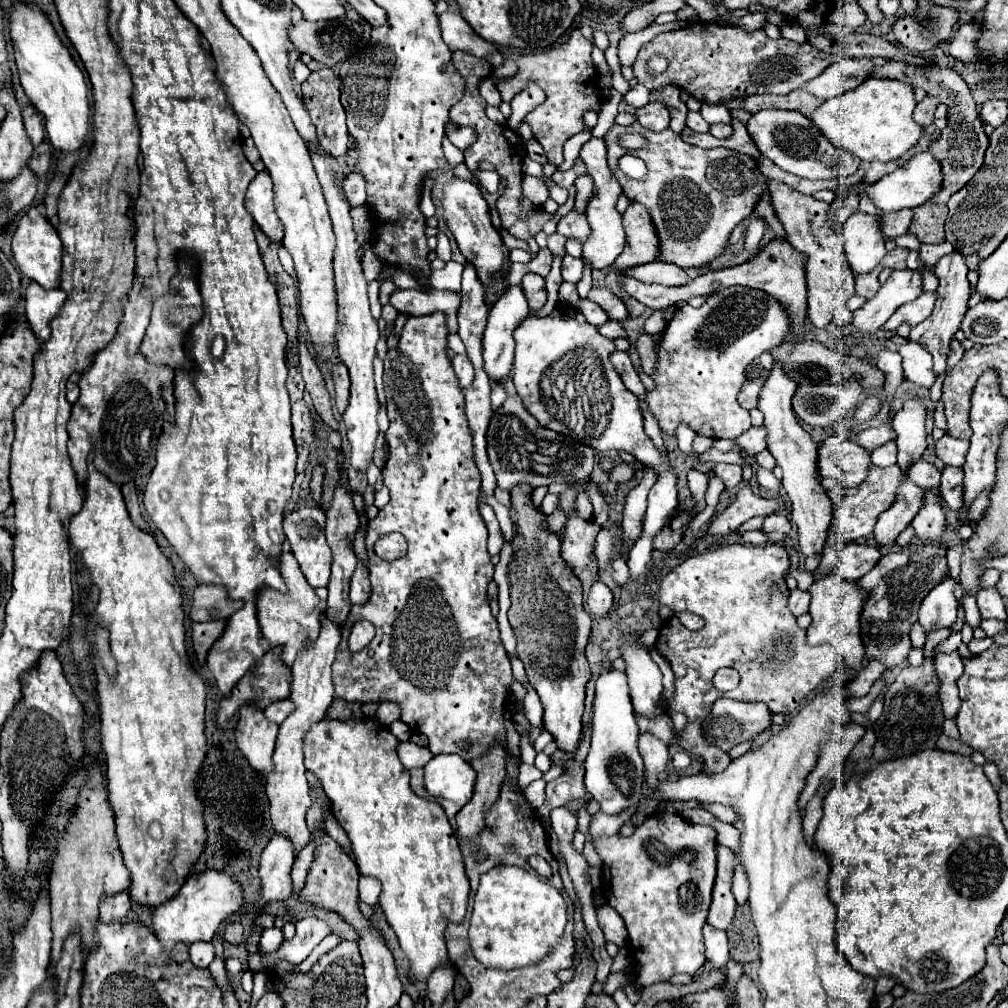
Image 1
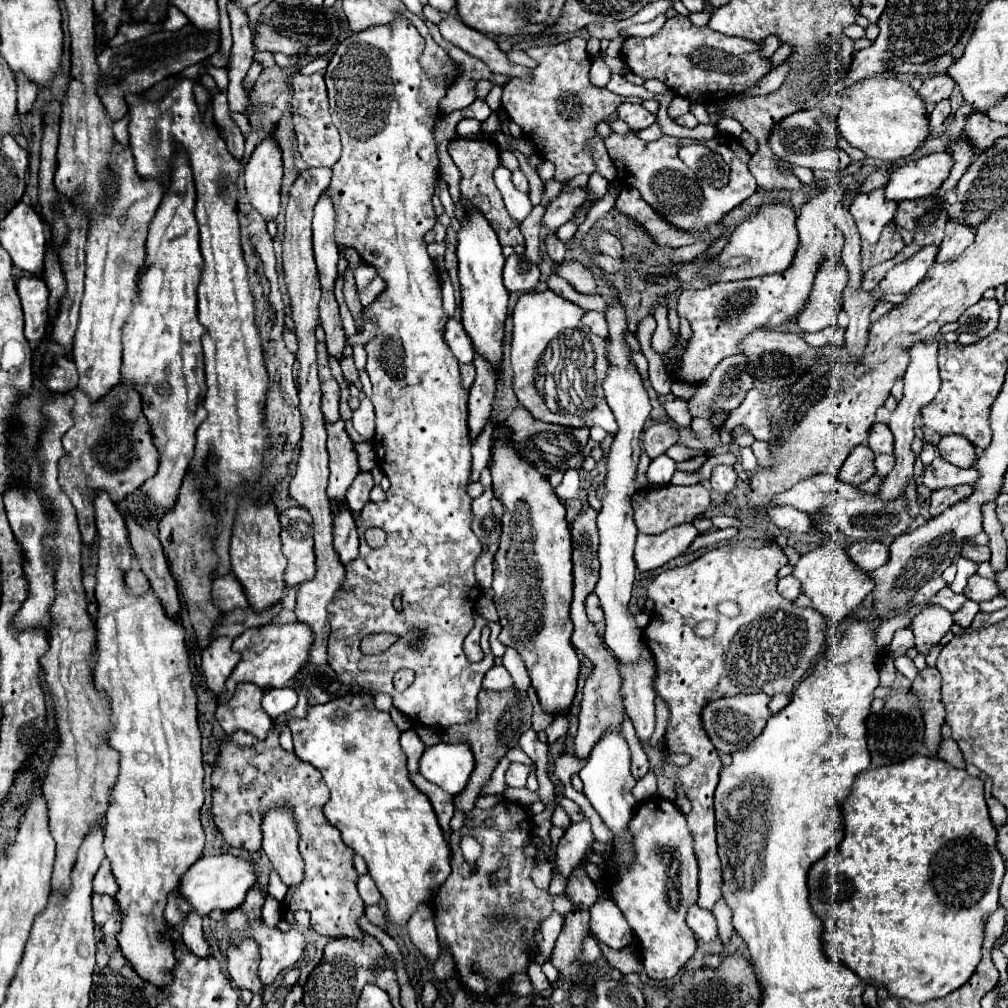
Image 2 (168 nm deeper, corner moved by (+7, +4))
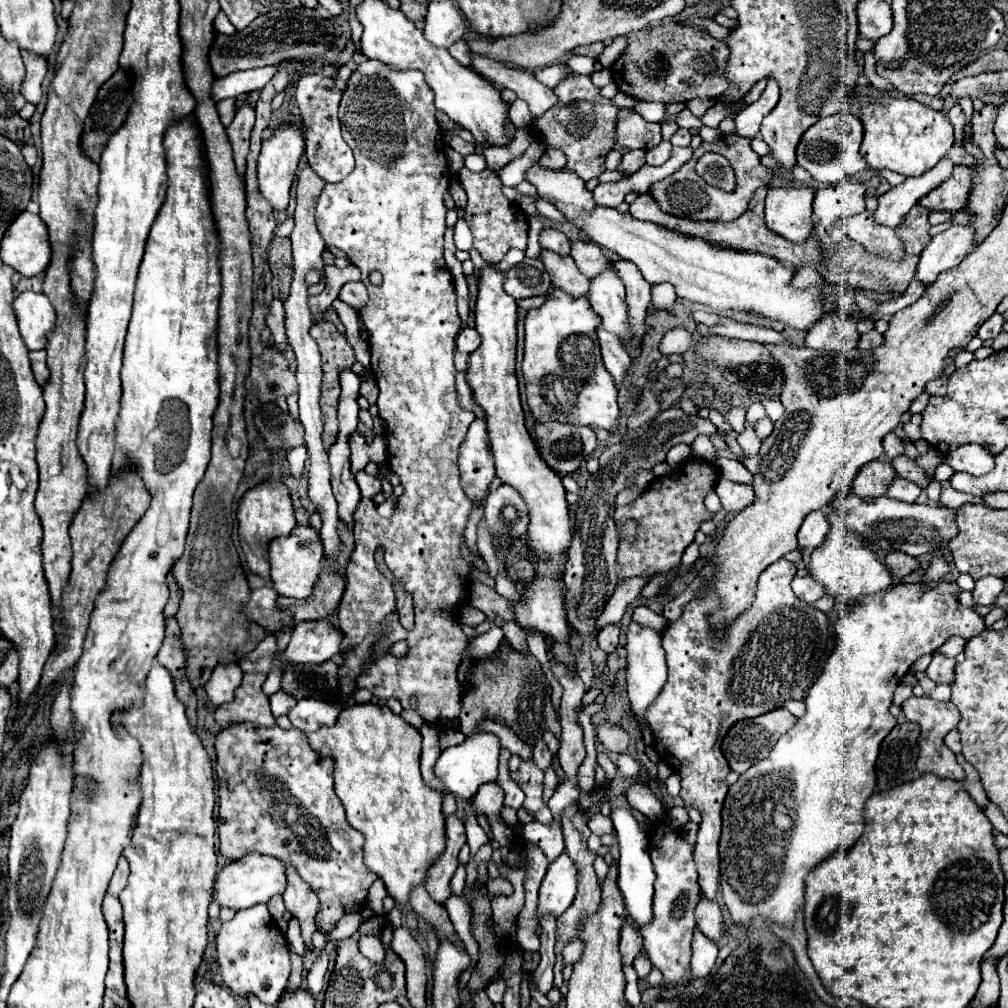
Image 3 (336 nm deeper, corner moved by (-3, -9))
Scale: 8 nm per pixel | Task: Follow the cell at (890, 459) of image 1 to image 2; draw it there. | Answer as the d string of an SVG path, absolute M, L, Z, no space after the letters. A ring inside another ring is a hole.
M876 455L876 461L874 461L876 473L878 473L880 477L886 477L886 475L892 471L894 463L896 463L894 455Z

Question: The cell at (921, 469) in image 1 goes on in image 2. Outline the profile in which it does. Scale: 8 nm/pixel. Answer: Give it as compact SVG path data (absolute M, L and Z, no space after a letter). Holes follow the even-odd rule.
M936 457L932 465L924 471L922 483L928 489L942 489L942 487L956 487L956 485L974 485L978 481L978 471L976 469L960 469L948 463L942 457Z

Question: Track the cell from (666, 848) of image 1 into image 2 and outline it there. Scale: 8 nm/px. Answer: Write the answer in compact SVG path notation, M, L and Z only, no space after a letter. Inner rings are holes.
M652 797L638 805L634 819L630 821L630 831L634 835L634 847L638 853L636 863L630 869L624 869L618 879L610 879L608 887L614 903L620 907L628 925L640 939L642 963L648 977L656 981L672 979L696 951L696 937L686 925L686 911L698 899L698 863L692 851L692 835L686 823L686 815L672 801L662 797Z

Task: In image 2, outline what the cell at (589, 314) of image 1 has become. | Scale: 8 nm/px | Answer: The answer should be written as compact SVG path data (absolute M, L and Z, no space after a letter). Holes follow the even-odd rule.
M588 311L584 317L582 317L582 323L594 333L594 335L600 335L600 337L606 337L606 319L600 311Z

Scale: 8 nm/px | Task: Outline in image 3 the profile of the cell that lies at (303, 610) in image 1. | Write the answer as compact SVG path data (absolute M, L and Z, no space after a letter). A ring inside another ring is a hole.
M266 480L266 482L258 484L256 488L248 490L242 496L242 500L238 502L238 534L242 534L240 546L246 556L248 572L260 576L266 582L272 582L270 580L270 562L268 562L268 544L270 544L270 540L274 540L278 536L290 536L294 526L296 526L294 508L292 508L286 484Z

